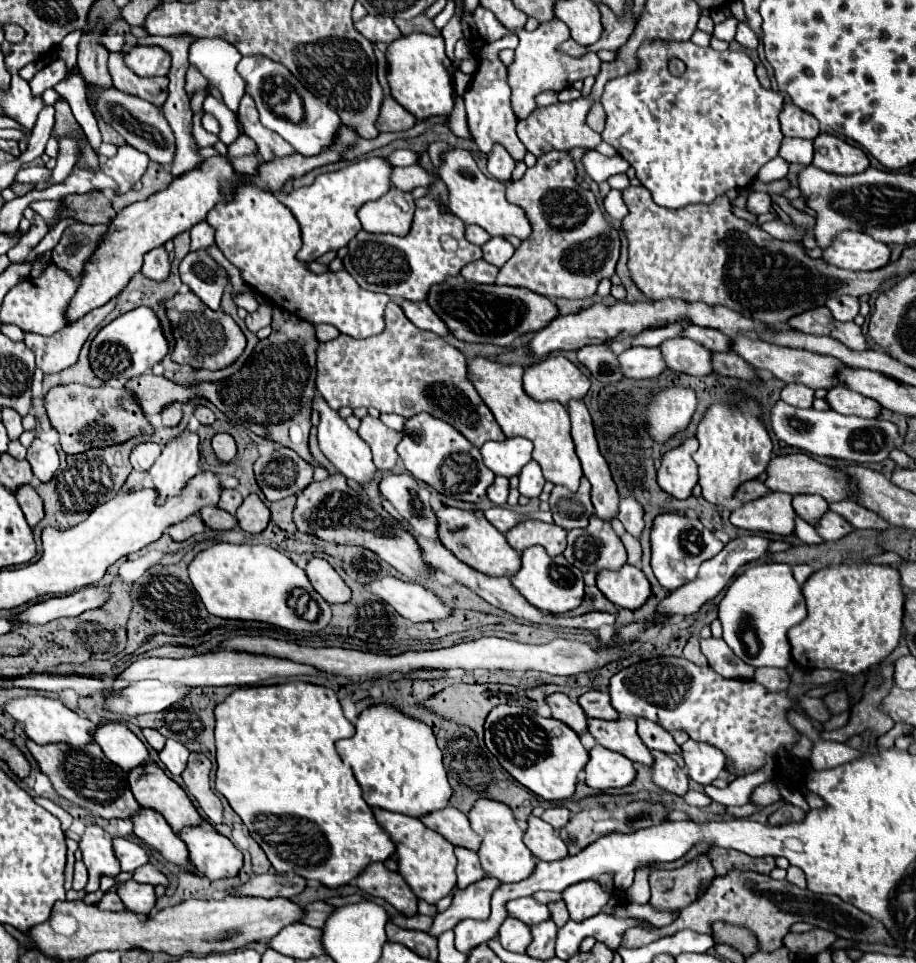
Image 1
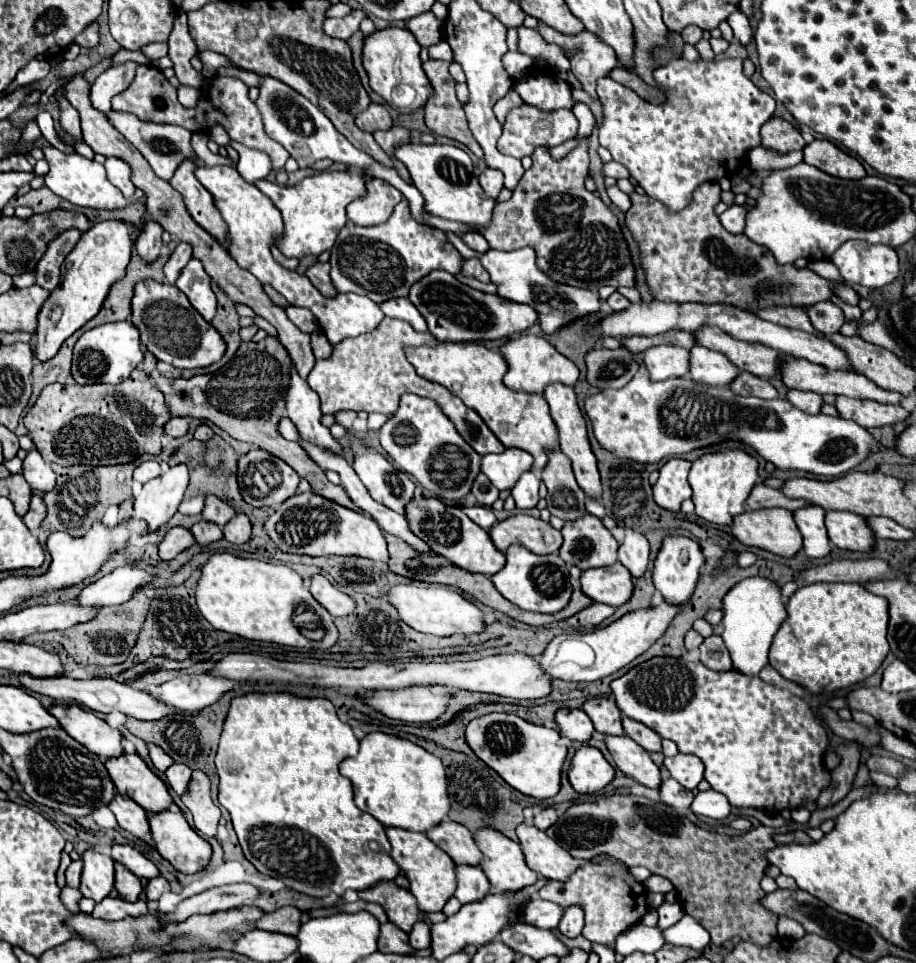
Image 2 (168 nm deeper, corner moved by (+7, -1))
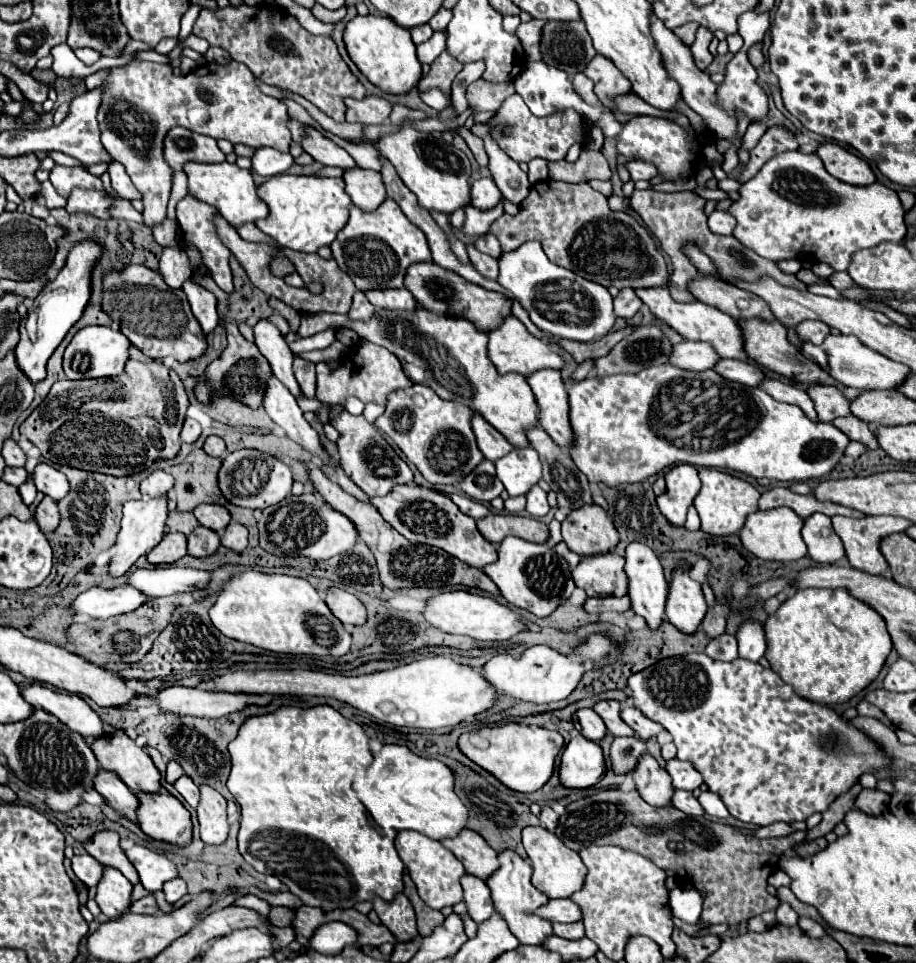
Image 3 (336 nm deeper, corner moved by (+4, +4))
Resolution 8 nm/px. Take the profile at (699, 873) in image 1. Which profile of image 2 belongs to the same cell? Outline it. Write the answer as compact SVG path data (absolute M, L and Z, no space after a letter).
M652 876L652 878L648 878L646 882L644 882L644 886L646 886L646 890L648 892L672 892L674 890L674 886L670 884L670 882L664 882L664 878L662 876Z

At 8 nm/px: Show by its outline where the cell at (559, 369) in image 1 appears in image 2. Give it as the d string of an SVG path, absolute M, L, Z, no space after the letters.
M522 334L518 338L510 338L508 342L504 342L500 346L500 352L508 364L508 372L504 374L502 382L512 388L512 390L522 390L522 392L532 392L532 394L540 394L544 392L544 388L552 382L560 382L560 384L568 384L574 386L578 380L578 368L572 360L568 360L566 356L562 356L548 340L540 338L540 336L530 336L530 334Z

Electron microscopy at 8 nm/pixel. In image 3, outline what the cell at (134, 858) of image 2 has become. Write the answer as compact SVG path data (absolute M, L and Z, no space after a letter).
M133 845L131 849L125 851L125 855L135 865L137 873L141 877L141 885L147 891L157 891L157 889L163 887L165 881L177 877L175 865L165 855L155 853L151 849L147 849L147 847Z

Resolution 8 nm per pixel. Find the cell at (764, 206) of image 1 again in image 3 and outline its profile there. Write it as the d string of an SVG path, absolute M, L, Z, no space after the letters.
M713 211L709 215L709 229L719 235L731 235L735 229L735 219L731 219L727 211Z

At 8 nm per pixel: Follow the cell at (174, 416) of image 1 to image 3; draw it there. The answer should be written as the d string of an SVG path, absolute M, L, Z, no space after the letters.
M187 417L187 419L185 419L185 423L183 423L181 439L183 439L185 443L193 443L193 441L197 441L197 437L199 437L199 435L201 435L201 425L199 425L195 419Z

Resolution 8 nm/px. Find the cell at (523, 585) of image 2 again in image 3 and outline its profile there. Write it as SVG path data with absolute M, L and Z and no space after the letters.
M507 537L501 541L497 551L499 551L499 559L487 565L483 571L493 579L501 595L511 605L527 609L537 617L547 617L555 607L559 607L571 597L575 589L571 567L549 545L537 545L537 543L523 541L519 537Z

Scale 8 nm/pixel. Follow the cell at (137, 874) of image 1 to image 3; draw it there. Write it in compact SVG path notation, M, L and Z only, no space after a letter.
M179 877L171 879L169 883L165 883L165 885L163 885L163 893L165 893L165 899L167 899L169 903L179 901L179 899L181 899L181 897L187 893L185 881L183 881L183 879L179 879Z

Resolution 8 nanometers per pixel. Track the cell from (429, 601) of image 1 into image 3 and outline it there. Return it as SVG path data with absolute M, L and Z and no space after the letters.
M445 591L441 595L433 595L425 601L425 619L451 635L467 635L479 641L507 641L509 637L513 637L521 627L517 623L521 623L523 619L507 609L505 605L497 603L491 597L479 595L479 593L469 593L469 591Z

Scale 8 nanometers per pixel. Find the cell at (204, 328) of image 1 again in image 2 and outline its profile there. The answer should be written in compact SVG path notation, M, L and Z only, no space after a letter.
M154 280L136 282L130 306L130 322L140 332L142 348L154 354L158 362L166 362L176 368L202 368L218 362L224 356L226 344L222 336L212 324L204 322L204 318L192 308L188 298L176 286Z

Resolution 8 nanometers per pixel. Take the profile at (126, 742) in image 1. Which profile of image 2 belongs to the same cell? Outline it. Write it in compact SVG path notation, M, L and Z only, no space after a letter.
M50 704L46 710L56 716L60 726L82 746L92 750L102 760L120 756L122 748L122 734L110 728L100 716L94 712L82 710L78 704Z

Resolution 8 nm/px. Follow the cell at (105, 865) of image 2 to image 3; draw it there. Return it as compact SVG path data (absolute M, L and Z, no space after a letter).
M103 865L103 879L97 883L95 901L109 919L115 919L131 905L131 889L133 885L117 869Z

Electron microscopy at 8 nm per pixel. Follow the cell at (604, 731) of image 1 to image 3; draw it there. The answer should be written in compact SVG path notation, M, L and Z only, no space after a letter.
M649 753L641 755L639 763L635 765L635 771L629 773L635 779L637 791L641 793L641 797L655 805L655 807L665 807L671 805L671 795L673 795L673 785L671 785L671 777L667 775L665 769L659 767L657 759Z

